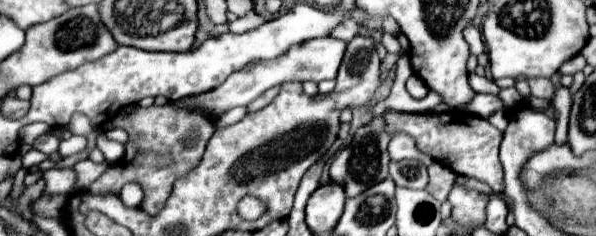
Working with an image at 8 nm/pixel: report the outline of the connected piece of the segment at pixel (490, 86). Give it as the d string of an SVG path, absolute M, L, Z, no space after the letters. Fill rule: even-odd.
M471 73L469 75L469 83L471 83L471 87L473 87L475 93L483 93L483 91L497 91L499 93L499 87L491 79L479 77L477 73Z

